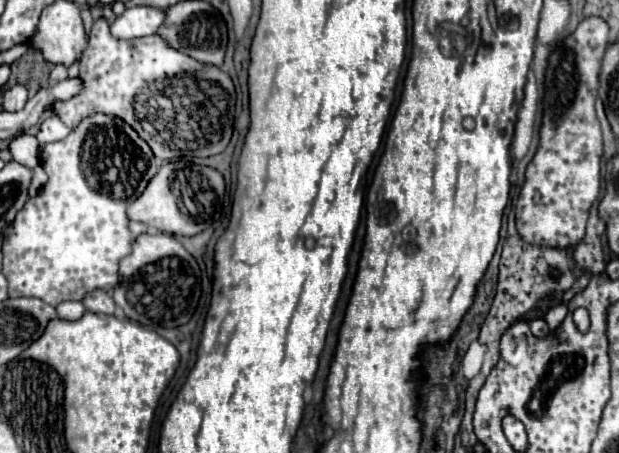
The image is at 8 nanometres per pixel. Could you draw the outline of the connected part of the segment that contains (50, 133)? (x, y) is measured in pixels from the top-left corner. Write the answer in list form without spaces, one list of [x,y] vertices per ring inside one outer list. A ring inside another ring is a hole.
[[[48,116],[48,118],[42,122],[36,138],[38,138],[40,144],[46,144],[46,142],[62,140],[62,138],[66,138],[68,134],[70,134],[68,128],[58,120],[58,116]]]

